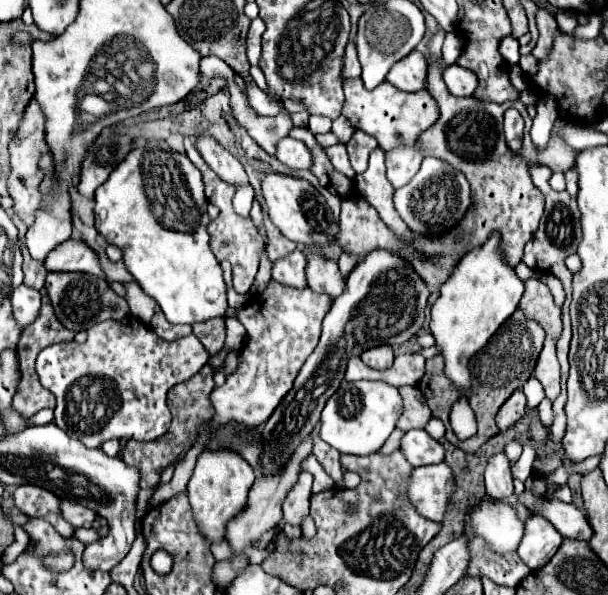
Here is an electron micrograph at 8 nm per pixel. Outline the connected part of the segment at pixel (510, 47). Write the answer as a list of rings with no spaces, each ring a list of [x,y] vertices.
[[[506,35],[506,37],[500,39],[498,51],[500,51],[500,55],[502,55],[510,65],[512,65],[512,63],[518,63],[518,59],[520,59],[518,49],[520,49],[520,45],[518,45],[518,41],[516,41],[512,35]]]

